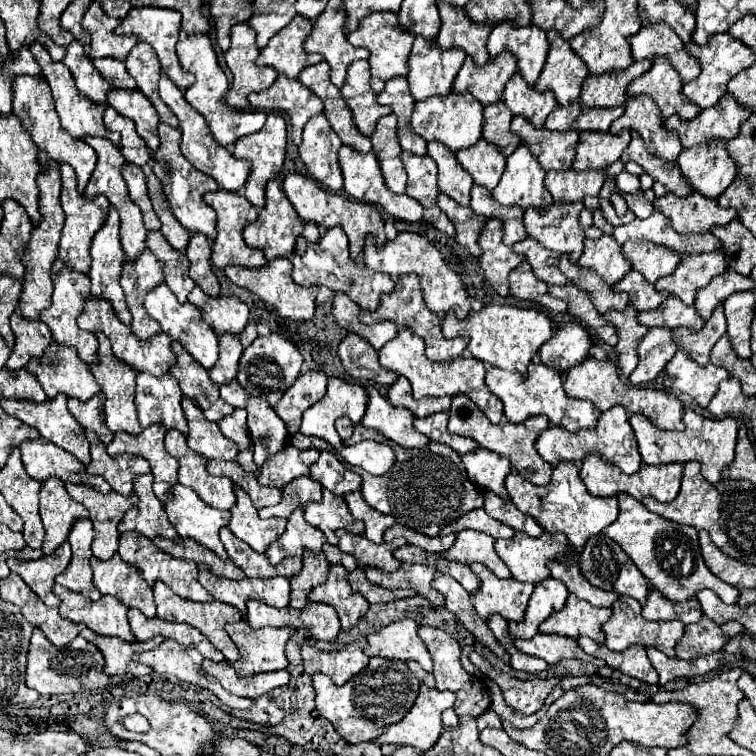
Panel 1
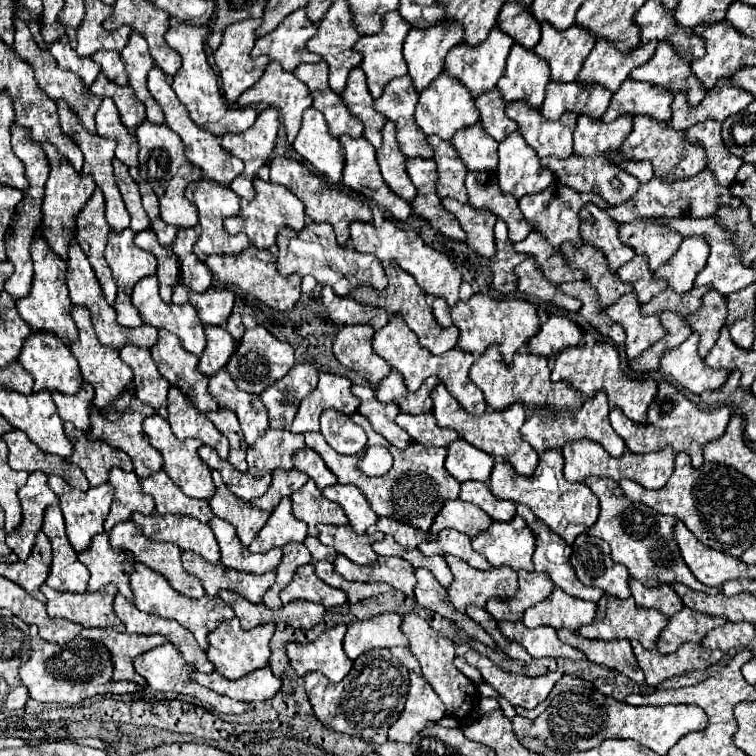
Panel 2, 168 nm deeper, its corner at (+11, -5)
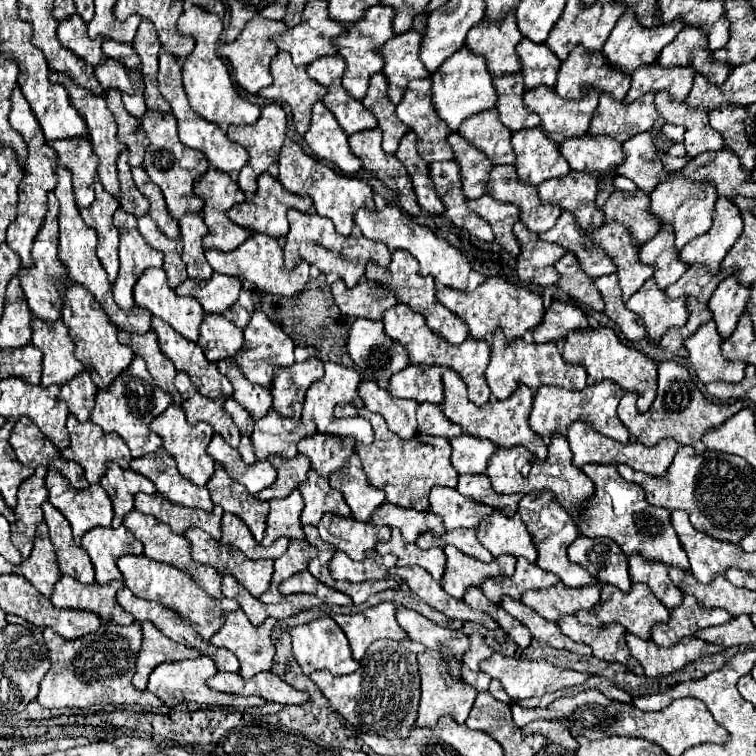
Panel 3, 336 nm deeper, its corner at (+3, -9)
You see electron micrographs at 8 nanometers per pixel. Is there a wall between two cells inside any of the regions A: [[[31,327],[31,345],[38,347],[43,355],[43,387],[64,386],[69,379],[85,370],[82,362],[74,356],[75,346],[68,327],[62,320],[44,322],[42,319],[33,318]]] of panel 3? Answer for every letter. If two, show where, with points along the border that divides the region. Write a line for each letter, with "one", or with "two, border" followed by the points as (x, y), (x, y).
A: one

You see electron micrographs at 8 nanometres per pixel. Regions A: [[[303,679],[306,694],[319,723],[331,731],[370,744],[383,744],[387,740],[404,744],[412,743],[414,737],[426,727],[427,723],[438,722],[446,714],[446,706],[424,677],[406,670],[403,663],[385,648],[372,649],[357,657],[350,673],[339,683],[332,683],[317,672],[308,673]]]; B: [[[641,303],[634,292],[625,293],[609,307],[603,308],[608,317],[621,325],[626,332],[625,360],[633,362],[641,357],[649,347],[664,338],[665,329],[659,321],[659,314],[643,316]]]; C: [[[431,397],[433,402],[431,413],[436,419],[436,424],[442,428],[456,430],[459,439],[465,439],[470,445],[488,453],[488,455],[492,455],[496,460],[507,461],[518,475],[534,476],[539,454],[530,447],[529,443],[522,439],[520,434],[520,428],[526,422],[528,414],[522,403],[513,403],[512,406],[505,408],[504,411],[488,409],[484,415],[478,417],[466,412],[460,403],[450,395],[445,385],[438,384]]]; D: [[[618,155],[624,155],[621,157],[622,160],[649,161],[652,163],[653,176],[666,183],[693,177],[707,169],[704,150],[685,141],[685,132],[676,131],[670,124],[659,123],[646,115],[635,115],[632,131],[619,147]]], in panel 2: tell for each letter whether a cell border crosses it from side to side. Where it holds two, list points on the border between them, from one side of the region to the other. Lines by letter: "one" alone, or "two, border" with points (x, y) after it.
A: two, border (409, 672), (408, 689), (403, 708), (388, 728), (387, 739)
B: one
C: one
D: one

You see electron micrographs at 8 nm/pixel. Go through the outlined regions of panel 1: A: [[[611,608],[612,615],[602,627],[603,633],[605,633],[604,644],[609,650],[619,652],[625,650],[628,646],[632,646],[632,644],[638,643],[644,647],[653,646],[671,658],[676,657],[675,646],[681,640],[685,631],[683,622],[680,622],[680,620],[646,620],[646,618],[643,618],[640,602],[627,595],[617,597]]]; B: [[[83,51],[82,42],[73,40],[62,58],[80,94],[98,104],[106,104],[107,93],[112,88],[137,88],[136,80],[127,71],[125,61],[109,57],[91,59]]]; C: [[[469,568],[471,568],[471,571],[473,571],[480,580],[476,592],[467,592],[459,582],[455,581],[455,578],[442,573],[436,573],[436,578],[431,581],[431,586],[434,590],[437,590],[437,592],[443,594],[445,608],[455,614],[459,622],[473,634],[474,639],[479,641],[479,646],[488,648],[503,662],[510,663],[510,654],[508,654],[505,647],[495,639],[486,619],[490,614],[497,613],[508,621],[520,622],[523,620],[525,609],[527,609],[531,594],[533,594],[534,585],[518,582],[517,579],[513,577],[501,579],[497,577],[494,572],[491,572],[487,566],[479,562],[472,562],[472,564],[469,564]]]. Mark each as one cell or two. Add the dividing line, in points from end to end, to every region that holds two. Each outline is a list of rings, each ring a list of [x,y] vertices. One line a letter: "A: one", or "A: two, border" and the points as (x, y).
A: one
B: two, border (93, 59), (92, 64), (94, 67), (112, 87)
C: two, border (471, 593), (471, 604), (475, 611), (485, 619)

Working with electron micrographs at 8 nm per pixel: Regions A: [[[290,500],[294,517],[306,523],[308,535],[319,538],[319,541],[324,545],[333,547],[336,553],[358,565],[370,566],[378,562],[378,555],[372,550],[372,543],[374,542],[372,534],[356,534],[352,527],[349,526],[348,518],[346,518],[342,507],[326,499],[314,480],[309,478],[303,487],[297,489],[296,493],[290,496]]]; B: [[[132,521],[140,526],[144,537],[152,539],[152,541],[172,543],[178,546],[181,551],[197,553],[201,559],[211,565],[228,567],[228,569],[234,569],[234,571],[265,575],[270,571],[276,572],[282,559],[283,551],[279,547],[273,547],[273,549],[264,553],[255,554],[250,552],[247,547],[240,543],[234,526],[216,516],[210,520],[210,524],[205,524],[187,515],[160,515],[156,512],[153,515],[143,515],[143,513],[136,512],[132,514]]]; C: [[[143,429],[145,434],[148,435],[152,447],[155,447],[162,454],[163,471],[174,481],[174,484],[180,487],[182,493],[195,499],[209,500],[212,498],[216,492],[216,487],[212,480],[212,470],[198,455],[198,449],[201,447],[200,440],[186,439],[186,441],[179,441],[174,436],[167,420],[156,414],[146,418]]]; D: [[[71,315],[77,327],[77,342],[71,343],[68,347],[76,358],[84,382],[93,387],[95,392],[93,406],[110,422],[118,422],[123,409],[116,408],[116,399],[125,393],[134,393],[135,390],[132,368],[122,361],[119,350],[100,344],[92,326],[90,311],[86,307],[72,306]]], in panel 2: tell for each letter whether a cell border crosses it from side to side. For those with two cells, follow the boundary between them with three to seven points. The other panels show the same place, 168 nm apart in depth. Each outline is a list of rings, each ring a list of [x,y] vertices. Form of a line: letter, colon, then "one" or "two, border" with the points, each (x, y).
A: two, border (348, 524), (320, 523), (316, 527), (319, 537)
B: two, border (209, 524), (217, 545), (223, 565)
C: one
D: one

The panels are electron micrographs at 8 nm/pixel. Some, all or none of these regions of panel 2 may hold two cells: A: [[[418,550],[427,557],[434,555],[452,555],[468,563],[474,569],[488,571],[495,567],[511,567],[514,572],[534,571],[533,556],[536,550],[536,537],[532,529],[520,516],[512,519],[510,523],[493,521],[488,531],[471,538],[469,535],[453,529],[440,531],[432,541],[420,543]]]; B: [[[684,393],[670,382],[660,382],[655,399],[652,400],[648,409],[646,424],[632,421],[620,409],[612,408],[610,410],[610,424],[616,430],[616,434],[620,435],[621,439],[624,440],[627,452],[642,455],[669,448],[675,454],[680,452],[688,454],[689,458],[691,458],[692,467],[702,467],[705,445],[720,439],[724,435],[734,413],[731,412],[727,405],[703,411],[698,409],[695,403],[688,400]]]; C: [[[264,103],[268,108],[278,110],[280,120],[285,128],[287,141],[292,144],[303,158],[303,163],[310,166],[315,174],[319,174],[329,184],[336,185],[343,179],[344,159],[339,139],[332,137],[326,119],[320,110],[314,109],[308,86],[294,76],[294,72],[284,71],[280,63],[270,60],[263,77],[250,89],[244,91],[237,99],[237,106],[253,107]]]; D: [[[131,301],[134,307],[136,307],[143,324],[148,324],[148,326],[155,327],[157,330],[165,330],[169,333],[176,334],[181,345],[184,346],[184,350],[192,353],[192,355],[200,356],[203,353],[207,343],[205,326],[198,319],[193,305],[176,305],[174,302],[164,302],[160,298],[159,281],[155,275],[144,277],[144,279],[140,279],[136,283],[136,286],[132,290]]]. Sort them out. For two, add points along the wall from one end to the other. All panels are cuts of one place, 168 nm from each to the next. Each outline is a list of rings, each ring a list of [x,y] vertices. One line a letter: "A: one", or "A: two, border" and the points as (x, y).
A: two, border (471, 538), (471, 546), (487, 560), (491, 567)
B: one
C: two, border (311, 106), (302, 114), (301, 123), (292, 143)
D: one

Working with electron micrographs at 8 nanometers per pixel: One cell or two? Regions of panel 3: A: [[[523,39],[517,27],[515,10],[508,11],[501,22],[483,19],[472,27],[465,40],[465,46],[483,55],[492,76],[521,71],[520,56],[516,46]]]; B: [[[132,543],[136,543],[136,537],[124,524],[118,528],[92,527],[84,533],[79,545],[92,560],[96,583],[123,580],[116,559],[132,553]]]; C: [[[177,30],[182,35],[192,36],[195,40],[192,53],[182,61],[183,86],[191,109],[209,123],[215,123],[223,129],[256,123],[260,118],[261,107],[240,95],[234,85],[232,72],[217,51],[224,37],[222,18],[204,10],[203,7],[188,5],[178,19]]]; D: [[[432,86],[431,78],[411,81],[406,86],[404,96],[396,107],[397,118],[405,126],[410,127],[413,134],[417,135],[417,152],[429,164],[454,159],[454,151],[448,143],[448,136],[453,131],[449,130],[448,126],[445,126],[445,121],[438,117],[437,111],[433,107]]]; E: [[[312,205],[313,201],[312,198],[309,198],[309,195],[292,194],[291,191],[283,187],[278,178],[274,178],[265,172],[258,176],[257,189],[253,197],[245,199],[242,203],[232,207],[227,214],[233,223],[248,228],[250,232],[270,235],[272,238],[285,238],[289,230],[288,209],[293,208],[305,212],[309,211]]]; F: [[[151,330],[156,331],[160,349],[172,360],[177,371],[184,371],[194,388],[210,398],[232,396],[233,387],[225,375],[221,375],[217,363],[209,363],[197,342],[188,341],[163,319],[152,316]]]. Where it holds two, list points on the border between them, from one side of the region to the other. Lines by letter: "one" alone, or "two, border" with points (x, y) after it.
A: one
B: one
C: one
D: one
E: one
F: one

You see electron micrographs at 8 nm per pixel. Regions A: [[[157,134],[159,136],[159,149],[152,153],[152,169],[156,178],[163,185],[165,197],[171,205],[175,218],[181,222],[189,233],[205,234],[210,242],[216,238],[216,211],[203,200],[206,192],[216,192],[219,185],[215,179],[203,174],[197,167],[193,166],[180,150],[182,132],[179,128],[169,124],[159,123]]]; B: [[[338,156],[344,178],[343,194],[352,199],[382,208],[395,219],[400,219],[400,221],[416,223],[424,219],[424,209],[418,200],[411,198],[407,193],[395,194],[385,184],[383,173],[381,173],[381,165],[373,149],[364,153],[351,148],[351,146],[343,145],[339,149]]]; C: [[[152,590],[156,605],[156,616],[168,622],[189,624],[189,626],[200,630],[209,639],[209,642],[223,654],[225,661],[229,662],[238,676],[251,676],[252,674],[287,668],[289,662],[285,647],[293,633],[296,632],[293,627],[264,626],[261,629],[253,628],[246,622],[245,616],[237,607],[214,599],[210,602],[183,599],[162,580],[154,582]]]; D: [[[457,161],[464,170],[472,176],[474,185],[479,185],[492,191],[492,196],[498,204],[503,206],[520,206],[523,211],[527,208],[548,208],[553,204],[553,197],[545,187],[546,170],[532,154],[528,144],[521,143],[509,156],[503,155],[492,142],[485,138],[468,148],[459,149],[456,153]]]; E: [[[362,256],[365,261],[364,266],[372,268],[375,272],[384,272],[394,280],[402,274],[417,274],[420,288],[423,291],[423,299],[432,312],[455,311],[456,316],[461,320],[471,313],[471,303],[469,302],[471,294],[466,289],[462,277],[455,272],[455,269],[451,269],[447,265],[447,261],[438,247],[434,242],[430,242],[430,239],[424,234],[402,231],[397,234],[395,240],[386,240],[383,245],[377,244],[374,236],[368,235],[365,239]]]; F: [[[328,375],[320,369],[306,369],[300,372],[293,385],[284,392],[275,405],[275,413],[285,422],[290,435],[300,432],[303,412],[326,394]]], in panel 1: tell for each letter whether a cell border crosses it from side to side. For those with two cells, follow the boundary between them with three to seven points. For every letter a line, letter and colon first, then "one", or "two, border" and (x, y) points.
A: one
B: one
C: two, border (244, 618), (227, 623), (224, 626), (226, 634), (239, 654), (235, 660), (229, 662)
D: two, border (506, 157), (503, 173), (492, 190)
E: one
F: one

